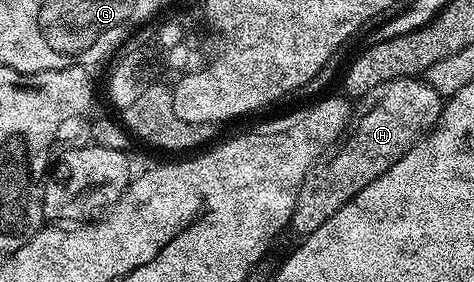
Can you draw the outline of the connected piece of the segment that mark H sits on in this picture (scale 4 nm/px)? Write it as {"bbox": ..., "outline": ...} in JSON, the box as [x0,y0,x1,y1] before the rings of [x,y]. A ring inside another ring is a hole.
{"bbox":[288,76,442,236],"outline":[[[421,76],[391,80],[366,92],[349,119],[349,127],[325,151],[323,160],[307,172],[295,200],[295,212],[288,229],[294,230],[297,236],[304,236],[327,224],[327,220],[335,216],[343,204],[347,204],[347,200],[359,196],[371,180],[379,180],[391,164],[398,162],[432,130],[439,120],[442,105],[441,94],[435,92],[435,88],[431,88],[431,84],[427,84]]]}

